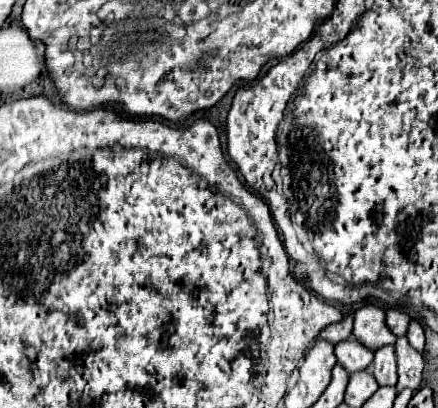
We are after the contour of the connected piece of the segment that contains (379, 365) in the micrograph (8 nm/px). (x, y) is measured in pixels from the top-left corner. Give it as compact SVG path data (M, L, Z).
M386 345L374 355L374 369L372 369L374 379L378 385L394 385L396 383L396 355L394 347Z

